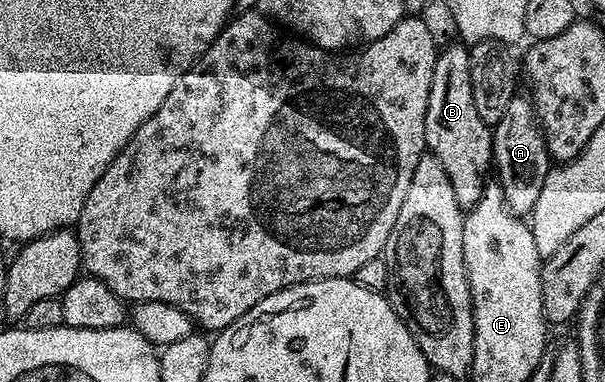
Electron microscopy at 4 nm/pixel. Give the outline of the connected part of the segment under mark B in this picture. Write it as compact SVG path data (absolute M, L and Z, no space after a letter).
M449 42L438 51L425 119L426 145L443 170L447 170L447 178L451 178L455 190L455 202L462 210L474 208L479 202L487 183L485 175L490 175L493 162L493 133L475 110L470 63L469 48L464 43Z

